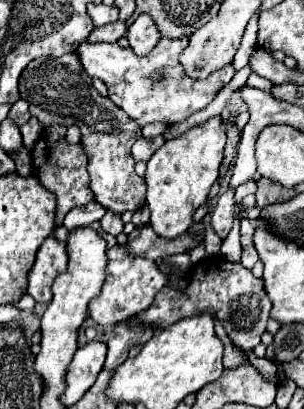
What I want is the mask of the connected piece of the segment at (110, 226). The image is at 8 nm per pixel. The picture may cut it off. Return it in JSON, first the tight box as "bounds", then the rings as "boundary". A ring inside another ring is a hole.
{"bounds":[100,211,124,235],"boundary":[[[106,211],[106,215],[100,219],[100,223],[102,223],[102,229],[104,229],[106,233],[110,233],[110,235],[118,235],[118,233],[122,233],[122,227],[124,227],[120,215],[110,213],[110,211]]]}

